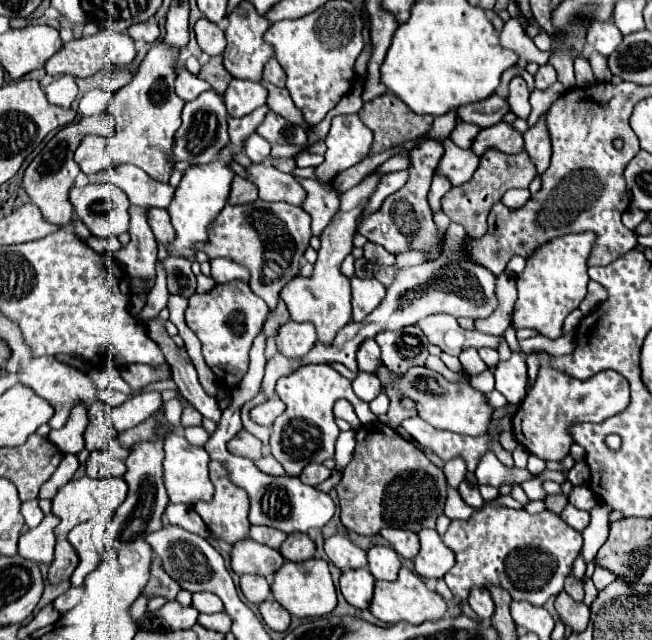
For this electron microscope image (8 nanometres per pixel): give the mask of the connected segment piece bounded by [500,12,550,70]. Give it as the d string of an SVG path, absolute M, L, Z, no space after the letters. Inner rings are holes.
M522 12L516 16L516 18L510 18L506 24L504 24L504 30L500 32L500 44L502 48L510 48L518 54L518 68L526 68L528 62L536 62L536 64L546 64L550 54L548 52L542 52L536 48L536 44L532 42L532 38L524 32L522 28Z

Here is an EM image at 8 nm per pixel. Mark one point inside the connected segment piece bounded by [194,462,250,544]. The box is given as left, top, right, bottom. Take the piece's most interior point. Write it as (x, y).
(226, 516)

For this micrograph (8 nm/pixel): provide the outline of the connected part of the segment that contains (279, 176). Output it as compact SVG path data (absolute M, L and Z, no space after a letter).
M252 164L248 168L248 180L258 186L258 196L266 202L284 200L294 206L302 206L306 200L306 190L298 184L292 174L280 172L272 164Z

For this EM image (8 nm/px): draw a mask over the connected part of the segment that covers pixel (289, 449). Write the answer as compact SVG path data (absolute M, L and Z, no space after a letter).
M304 364L302 368L294 370L290 376L282 376L276 384L276 394L286 404L286 410L274 420L270 446L274 458L284 466L286 474L290 476L298 476L306 464L334 458L334 444L340 432L338 426L334 424L334 414L332 414L332 406L336 400L348 398L348 402L358 412L362 424L378 420L370 412L368 404L354 394L352 382L342 374L338 374L328 364Z

